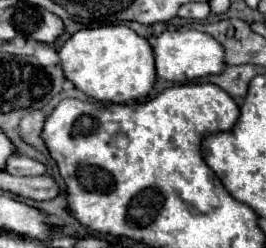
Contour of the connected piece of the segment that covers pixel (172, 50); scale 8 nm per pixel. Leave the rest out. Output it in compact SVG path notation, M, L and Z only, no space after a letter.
M174 30L174 32L160 34L156 38L154 56L156 56L158 78L174 84L186 84L210 74L222 74L226 66L222 46L214 38L210 38L210 34L198 30Z

